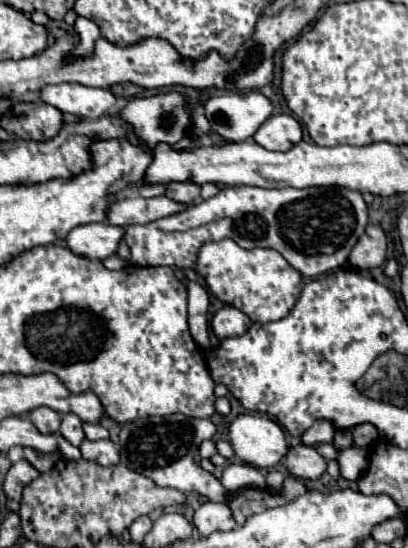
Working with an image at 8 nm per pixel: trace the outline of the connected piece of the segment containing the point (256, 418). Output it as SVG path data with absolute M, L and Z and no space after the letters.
M257 413L239 415L229 427L229 441L235 455L257 469L275 467L289 451L281 425Z

